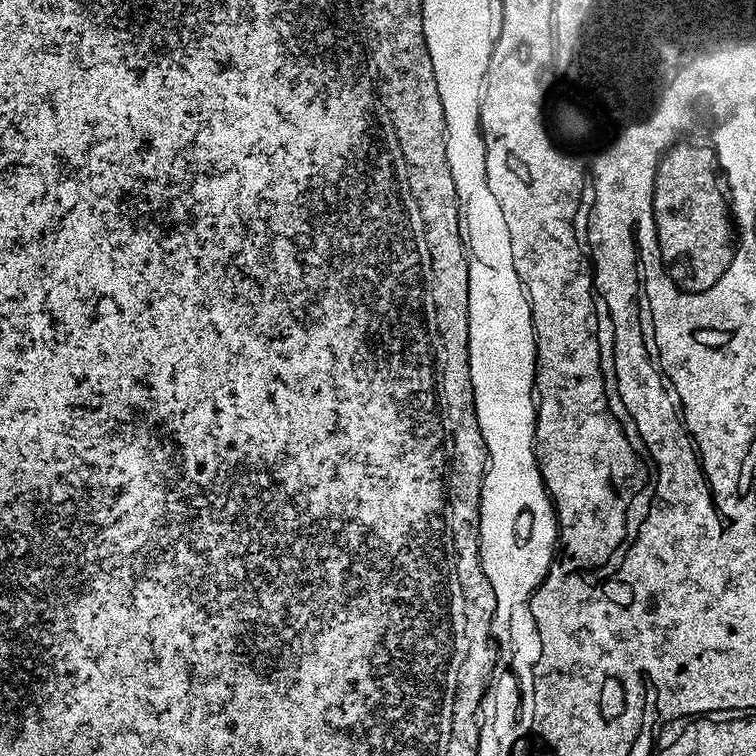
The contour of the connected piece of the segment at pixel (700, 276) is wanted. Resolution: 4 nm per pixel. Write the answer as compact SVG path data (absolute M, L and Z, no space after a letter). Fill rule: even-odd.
M677 142L663 153L656 167L652 187L652 213L656 223L656 237L664 271L681 292L705 292L710 290L726 274L736 253L737 237L734 235L734 220L730 215L730 201L718 175L718 153L711 143L683 144Z

